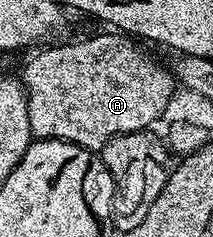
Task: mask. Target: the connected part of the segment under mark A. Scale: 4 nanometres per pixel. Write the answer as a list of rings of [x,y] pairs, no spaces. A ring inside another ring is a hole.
[[[107,30],[104,36],[91,36],[76,44],[59,44],[56,48],[44,47],[39,50],[44,52],[36,51],[36,56],[24,66],[21,73],[23,89],[27,91],[32,137],[64,140],[82,148],[102,150],[114,136],[150,129],[151,123],[164,115],[166,104],[177,91],[177,81],[171,75],[170,67],[163,65],[162,68],[138,46],[140,47],[132,37]]]

